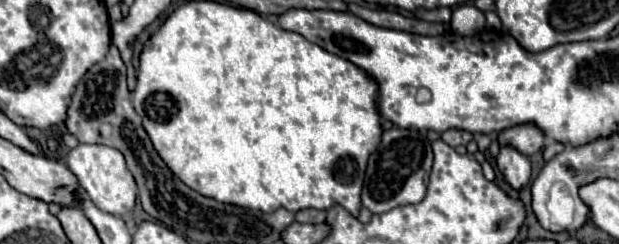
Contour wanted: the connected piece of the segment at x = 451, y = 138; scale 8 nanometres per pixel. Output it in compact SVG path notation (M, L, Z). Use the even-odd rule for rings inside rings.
M447 130L441 134L441 140L445 140L445 144L455 148L459 144L469 144L473 140L473 134L465 132L465 130Z

